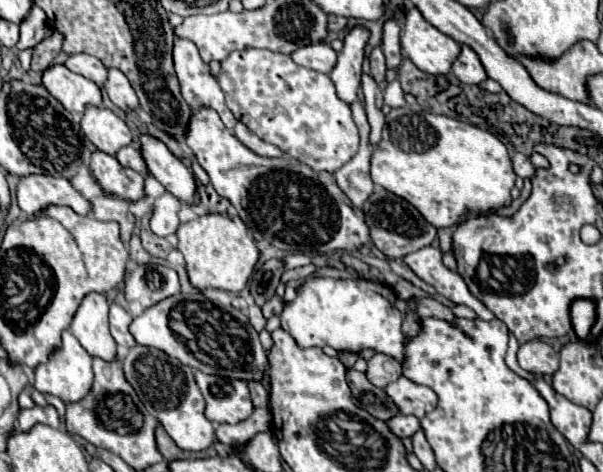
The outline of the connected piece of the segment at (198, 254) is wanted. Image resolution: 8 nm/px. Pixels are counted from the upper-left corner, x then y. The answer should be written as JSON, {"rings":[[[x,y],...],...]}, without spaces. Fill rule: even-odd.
{"rings":[[[210,212],[186,224],[180,224],[176,236],[178,250],[186,258],[190,282],[196,288],[222,288],[228,292],[240,292],[246,288],[246,282],[260,260],[260,248],[248,234],[248,228],[240,220],[240,216],[230,218],[228,214]]]}

